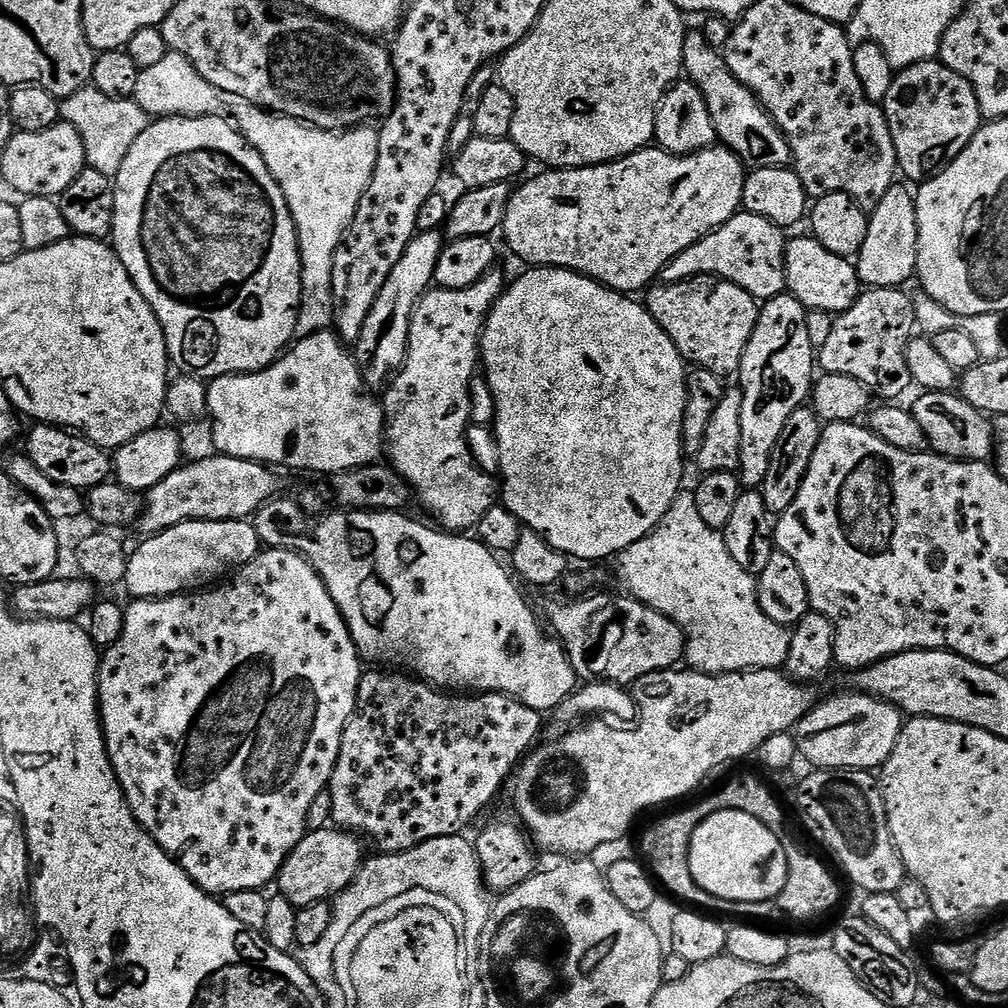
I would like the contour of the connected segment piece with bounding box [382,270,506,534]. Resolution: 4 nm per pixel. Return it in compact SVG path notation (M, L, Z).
M493 270L474 282L474 286L466 286L462 290L436 286L425 292L412 311L404 365L393 375L383 393L385 396L382 396L387 463L407 482L418 504L420 500L421 506L437 520L435 523L453 534L464 534L475 529L476 524L482 522L484 515L502 496L497 477L486 474L472 461L468 430L472 424L470 386L477 379L478 365L481 363L480 336L493 304L504 293L505 287L503 274Z

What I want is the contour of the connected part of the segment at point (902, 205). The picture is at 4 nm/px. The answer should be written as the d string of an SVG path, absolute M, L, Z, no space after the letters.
M897 182L890 190L886 190L882 202L871 212L868 217L866 242L862 242L862 250L854 258L856 272L860 275L861 285L868 288L899 288L907 285L908 279L916 276L916 259L918 258L918 214L916 213L916 198L911 191L907 192Z

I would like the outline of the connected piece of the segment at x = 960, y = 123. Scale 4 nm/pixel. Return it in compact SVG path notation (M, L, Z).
M936 60L899 69L882 107L894 138L899 171L915 182L930 180L946 170L982 126L980 103L972 83Z

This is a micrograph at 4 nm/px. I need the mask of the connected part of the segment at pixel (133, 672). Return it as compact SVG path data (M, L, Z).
M268 548L261 551L260 555L256 556L249 564L244 564L242 567L235 569L223 582L217 583L207 590L185 592L179 596L165 596L155 600L133 599L131 603L132 605L129 603L124 610L122 638L118 638L118 642L114 642L114 646L106 649L100 661L100 722L104 725L104 741L108 747L108 757L116 771L118 782L122 786L126 802L130 806L136 821L151 834L154 842L158 842L158 846L162 846L164 853L171 860L174 860L178 867L204 892L217 898L223 898L229 892L237 892L238 890L267 889L267 884L271 885L276 877L279 876L280 867L284 865L286 858L294 850L294 846L298 846L300 839L308 832L306 814L310 814L310 805L314 803L314 798L318 798L318 794L322 794L332 780L332 772L336 769L336 763L338 762L344 728L348 725L352 711L356 709L356 695L358 694L358 686L362 675L362 667L360 668L362 657L356 650L356 644L353 642L350 630L346 626L344 616L338 610L334 598L330 598L322 578L313 570L311 564L300 553L289 552L287 548Z

